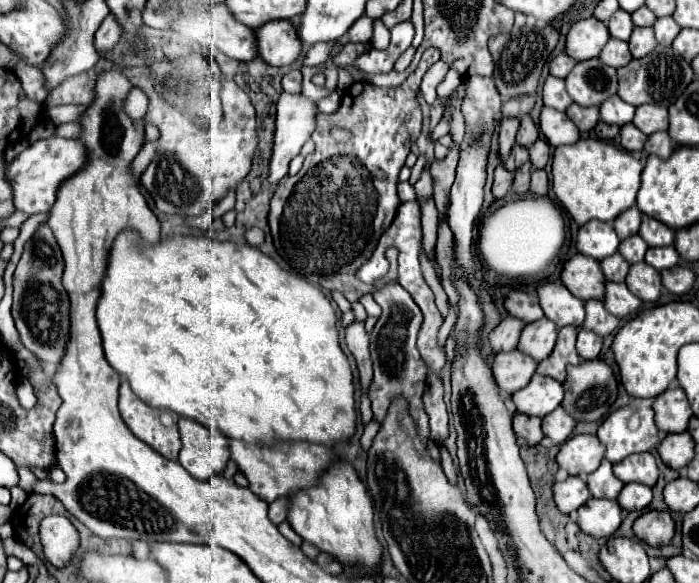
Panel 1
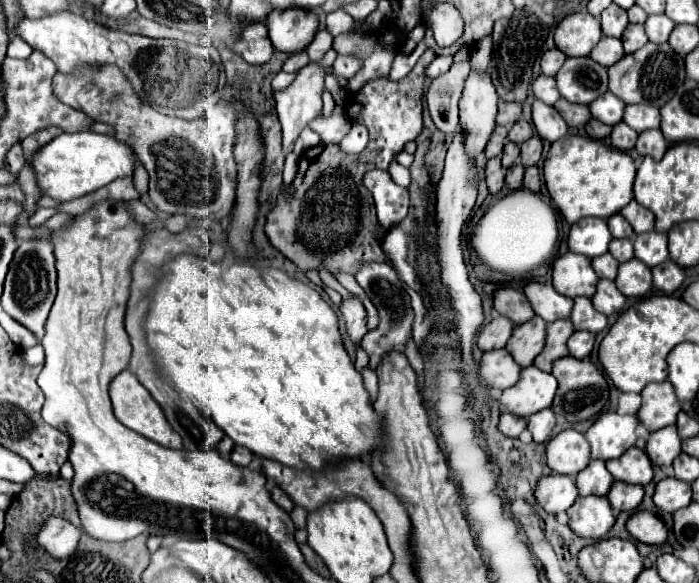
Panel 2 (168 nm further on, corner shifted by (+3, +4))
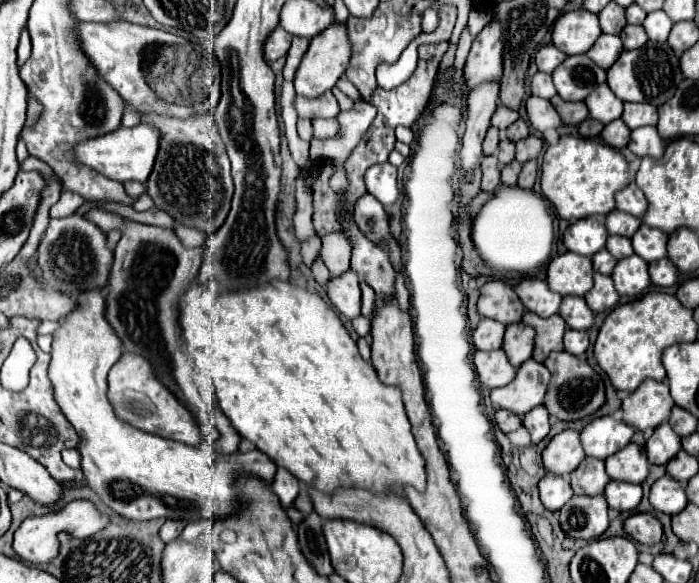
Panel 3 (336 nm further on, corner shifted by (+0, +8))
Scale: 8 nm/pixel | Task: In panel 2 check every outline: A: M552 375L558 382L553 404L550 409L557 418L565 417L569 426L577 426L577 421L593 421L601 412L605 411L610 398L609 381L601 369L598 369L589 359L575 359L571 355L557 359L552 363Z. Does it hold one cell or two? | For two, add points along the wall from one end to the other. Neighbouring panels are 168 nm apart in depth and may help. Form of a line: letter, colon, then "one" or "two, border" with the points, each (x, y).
A: one

